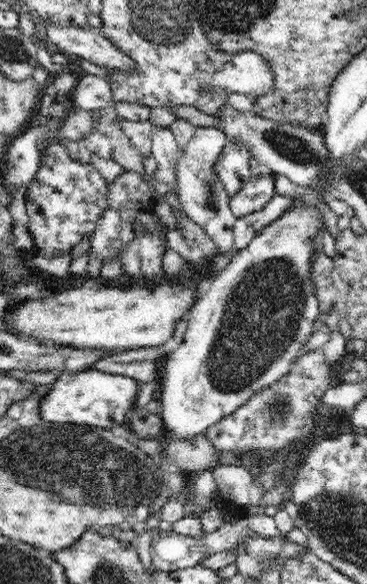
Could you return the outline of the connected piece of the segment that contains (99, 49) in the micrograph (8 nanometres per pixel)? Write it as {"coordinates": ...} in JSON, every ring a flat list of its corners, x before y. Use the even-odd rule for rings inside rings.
{"coordinates":[[47,19,41,22,45,25,49,43,65,55,77,55,95,65,109,70,119,69,127,74,133,74,138,69,127,52,119,52,117,45,107,40,96,28,85,29,76,25,63,27]]}

